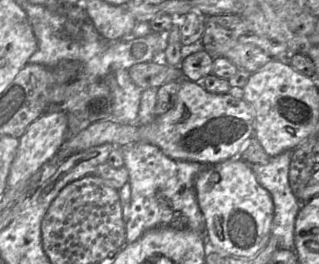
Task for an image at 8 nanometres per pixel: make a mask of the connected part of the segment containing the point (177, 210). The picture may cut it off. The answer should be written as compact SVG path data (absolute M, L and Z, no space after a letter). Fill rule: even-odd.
M143 142L128 143L115 148L121 151L131 186L130 215L125 223L126 243L133 243L148 230L158 227L205 234L205 219L198 204L194 184L197 175L213 164L174 160L158 147Z

